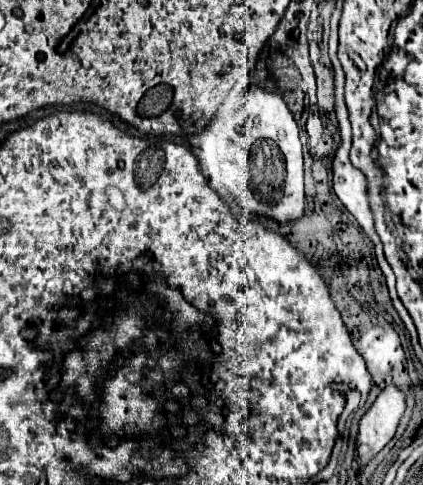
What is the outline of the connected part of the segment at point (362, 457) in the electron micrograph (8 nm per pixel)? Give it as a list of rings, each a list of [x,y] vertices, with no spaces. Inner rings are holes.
[[[390,385],[362,415],[356,437],[356,461],[360,467],[364,467],[372,457],[376,457],[378,451],[384,449],[384,445],[394,437],[404,409],[404,393],[398,387]]]

